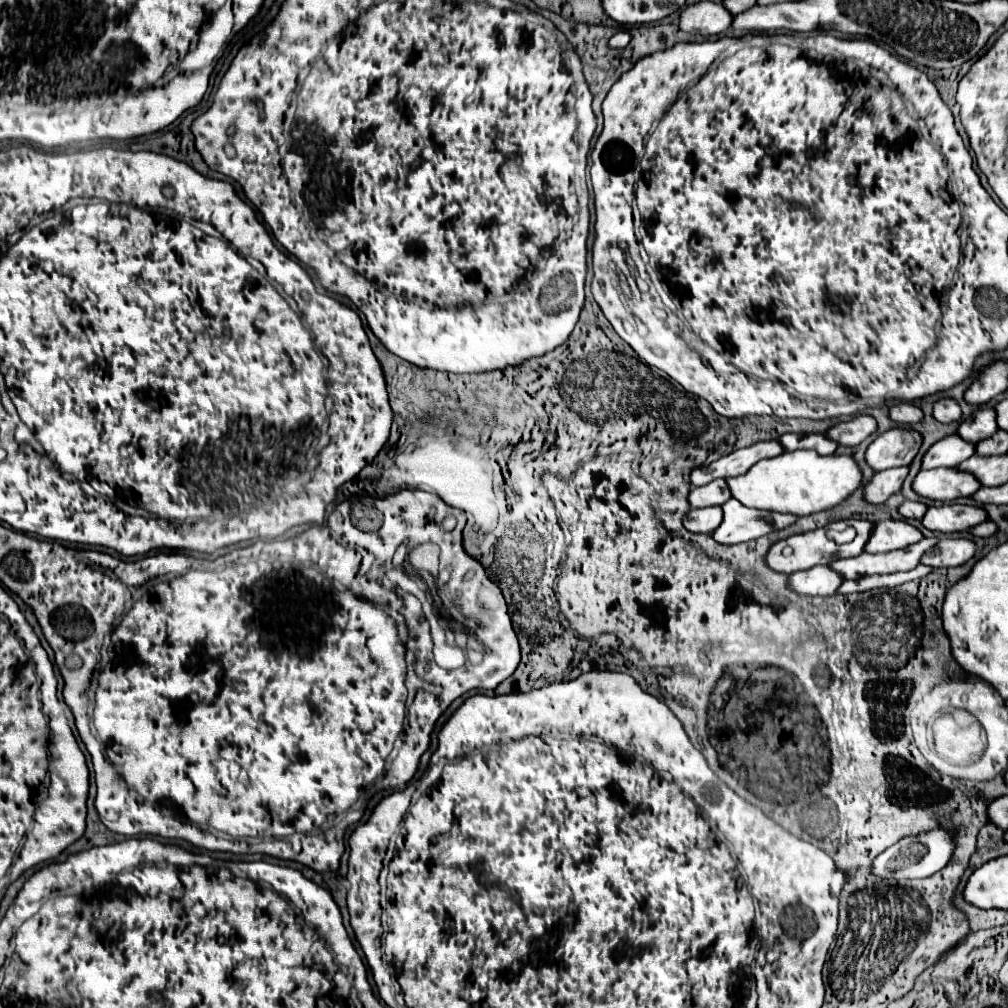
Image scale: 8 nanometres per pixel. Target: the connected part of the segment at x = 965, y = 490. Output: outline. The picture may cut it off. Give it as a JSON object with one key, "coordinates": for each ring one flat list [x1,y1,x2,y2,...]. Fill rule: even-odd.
{"coordinates":[[934,468,934,470,920,470,914,478,914,492,940,500,950,502,962,496,972,496,982,484,970,472,962,472,958,468]]}

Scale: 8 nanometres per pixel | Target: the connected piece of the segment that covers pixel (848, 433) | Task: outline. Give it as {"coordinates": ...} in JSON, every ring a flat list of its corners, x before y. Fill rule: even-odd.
{"coordinates":[[860,414,860,416,852,418,852,420,846,420,846,422,836,424,826,434,828,434,828,438,836,440,842,446,856,446,864,438,868,438,870,434,874,434,876,428,878,428,878,424,876,424,876,420,872,416]]}

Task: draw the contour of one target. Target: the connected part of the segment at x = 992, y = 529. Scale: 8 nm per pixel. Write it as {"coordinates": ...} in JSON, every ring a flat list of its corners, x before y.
{"coordinates":[[988,520,988,522,982,522,982,524,978,524,974,530,970,530,974,536,992,536,992,534,996,534,998,532,998,524,996,522,992,522,992,520]]}

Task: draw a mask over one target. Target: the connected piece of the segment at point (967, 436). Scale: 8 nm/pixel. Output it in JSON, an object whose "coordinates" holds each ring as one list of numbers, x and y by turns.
{"coordinates":[[978,408,970,414,970,418,966,418,960,428,958,428,958,434,964,438,964,440,970,440,970,442,980,442,988,436,992,436,994,432,998,430,998,424,996,424,996,412,992,408]]}

